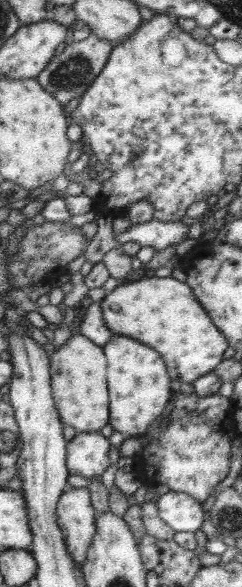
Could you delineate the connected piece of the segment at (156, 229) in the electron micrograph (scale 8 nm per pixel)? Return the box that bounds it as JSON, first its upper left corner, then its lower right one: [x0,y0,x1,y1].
[116,220,189,252]

